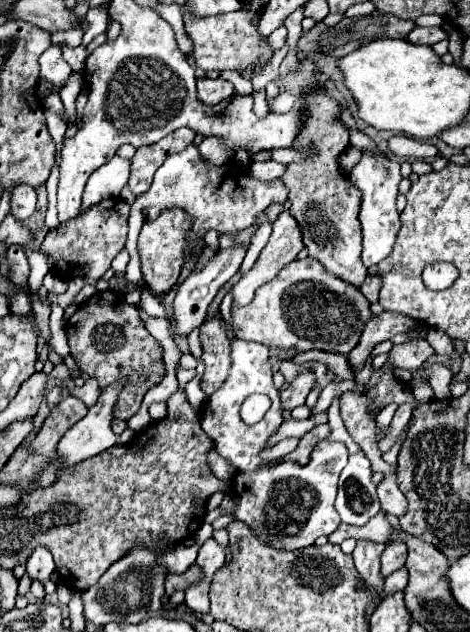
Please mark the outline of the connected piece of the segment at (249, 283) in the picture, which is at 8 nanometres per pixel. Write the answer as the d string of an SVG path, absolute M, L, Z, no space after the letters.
M282 212L280 218L274 222L272 236L264 250L260 252L258 260L250 268L248 274L232 288L232 302L234 306L248 306L254 298L258 286L270 282L282 266L296 258L296 254L304 248L302 232L290 212Z

